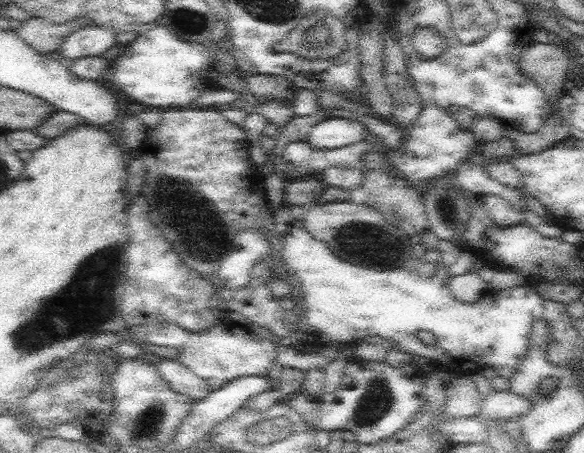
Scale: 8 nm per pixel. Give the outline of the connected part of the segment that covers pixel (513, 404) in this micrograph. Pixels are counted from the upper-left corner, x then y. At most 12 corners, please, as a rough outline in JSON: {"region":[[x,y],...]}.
{"region":[[493,391],[482,401],[486,420],[513,420],[532,402],[509,391]]}

